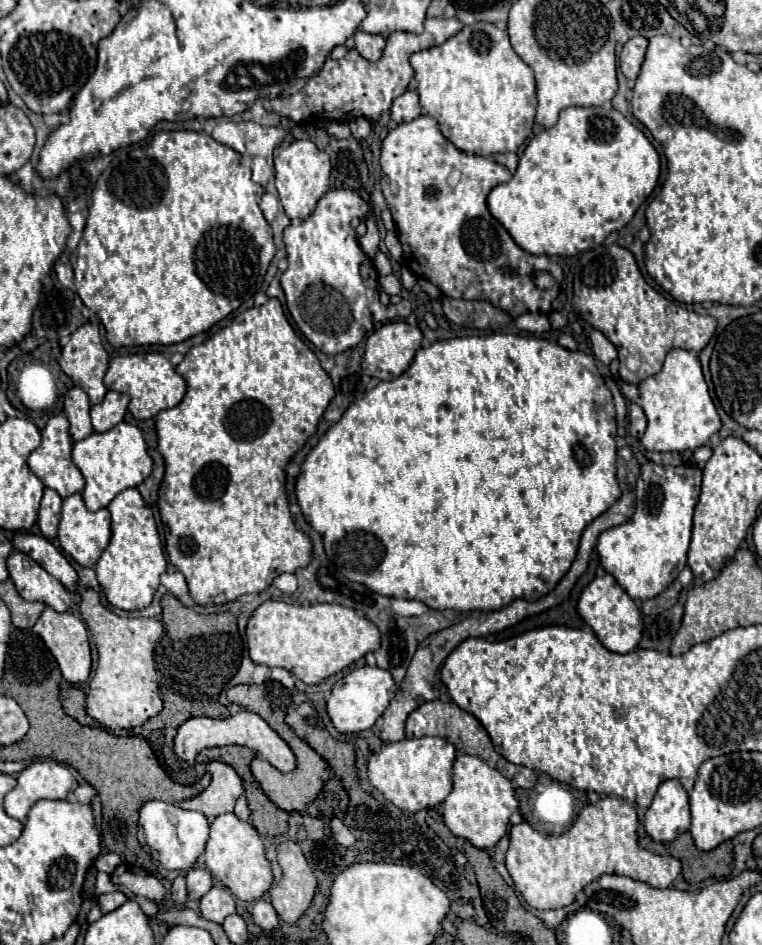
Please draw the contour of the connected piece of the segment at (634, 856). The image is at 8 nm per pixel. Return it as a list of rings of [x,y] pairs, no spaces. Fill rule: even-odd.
[[[602,797],[596,805],[584,807],[574,825],[562,835],[540,833],[522,821],[520,825],[510,827],[506,869],[516,889],[534,909],[558,909],[570,905],[578,891],[604,873],[624,875],[656,889],[670,887],[682,869],[680,861],[640,849],[636,829],[638,817],[634,807],[618,797]]]

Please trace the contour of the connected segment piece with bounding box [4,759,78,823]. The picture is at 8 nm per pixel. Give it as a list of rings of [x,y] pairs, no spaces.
[[[54,759],[36,761],[18,775],[18,785],[4,797],[4,809],[24,823],[38,799],[66,799],[76,787],[78,781],[68,765]]]

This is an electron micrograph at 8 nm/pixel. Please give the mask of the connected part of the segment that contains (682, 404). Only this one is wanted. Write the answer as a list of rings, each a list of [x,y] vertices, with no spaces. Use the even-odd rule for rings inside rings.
[[[672,349],[666,355],[664,367],[660,373],[648,377],[640,385],[620,383],[620,389],[626,399],[638,403],[648,419],[642,445],[648,451],[686,451],[708,445],[710,437],[720,431],[720,415],[710,399],[702,367],[696,353],[684,349]]]

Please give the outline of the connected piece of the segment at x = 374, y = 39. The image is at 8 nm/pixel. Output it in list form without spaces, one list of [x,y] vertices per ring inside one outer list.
[[[362,31],[354,33],[354,41],[356,41],[358,53],[370,61],[378,61],[386,47],[386,39],[382,35],[370,35],[370,33],[362,33]]]

